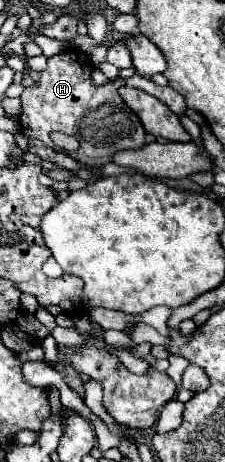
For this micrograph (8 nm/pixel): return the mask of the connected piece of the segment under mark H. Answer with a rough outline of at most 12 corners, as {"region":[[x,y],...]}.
{"region":[[65,48],[21,94],[21,128],[67,156],[103,166],[143,148],[147,134],[119,98],[97,86],[85,52]]}

